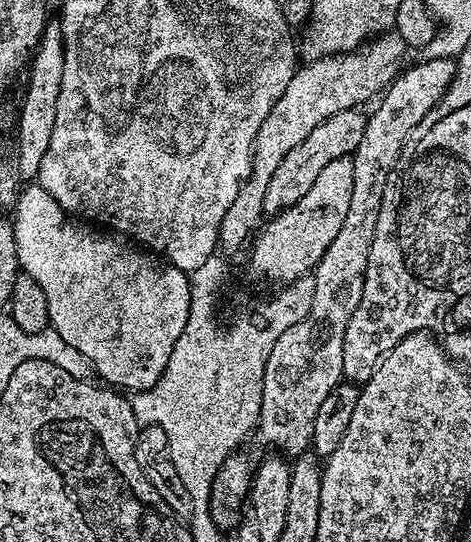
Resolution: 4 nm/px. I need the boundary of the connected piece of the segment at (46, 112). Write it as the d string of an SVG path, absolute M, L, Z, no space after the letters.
M46 20L41 41L27 66L29 82L25 85L25 98L22 99L21 110L17 113L16 172L22 178L29 177L25 179L36 178L43 163L43 155L47 155L47 147L51 147L51 131L55 131L55 111L59 111L59 87L63 85L64 54L65 44L60 20Z

